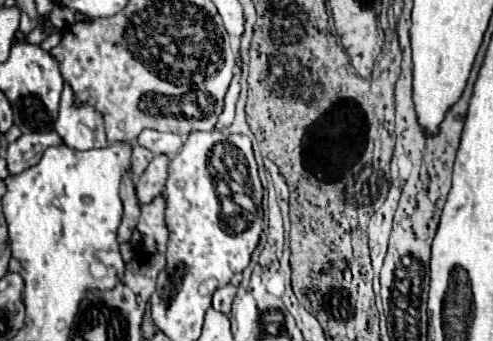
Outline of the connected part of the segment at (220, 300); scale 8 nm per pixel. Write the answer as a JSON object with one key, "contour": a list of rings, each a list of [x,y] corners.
{"contour":[[[227,284],[227,286],[219,288],[219,290],[213,294],[213,308],[219,310],[219,312],[223,312],[223,314],[229,314],[231,302],[233,302],[233,298],[235,298],[235,292],[237,292],[237,288],[235,288],[233,284]]]}

